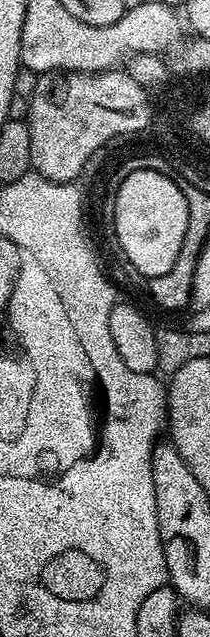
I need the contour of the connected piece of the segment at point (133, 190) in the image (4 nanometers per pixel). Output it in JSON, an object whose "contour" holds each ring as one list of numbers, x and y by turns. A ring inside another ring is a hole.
{"contour":[[153,170,133,171,120,185,115,199,115,231,118,248,123,248,127,261,144,279,160,277,177,263,181,243,185,243,185,231,189,227,189,207,187,193,178,181,158,174]]}

